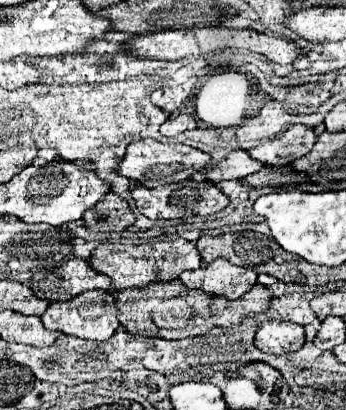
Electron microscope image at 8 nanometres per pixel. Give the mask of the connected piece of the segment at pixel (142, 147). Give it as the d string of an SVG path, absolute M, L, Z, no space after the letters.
M138 140L138 142L132 142L122 158L122 162L118 164L116 172L124 178L130 178L130 180L136 180L138 184L146 186L146 188L156 188L156 186L164 186L164 184L170 184L170 182L180 182L180 180L186 180L190 178L194 172L200 172L204 170L204 166L210 162L210 156L192 148L192 146L186 146L186 144L162 144L162 142L156 142L156 140Z

